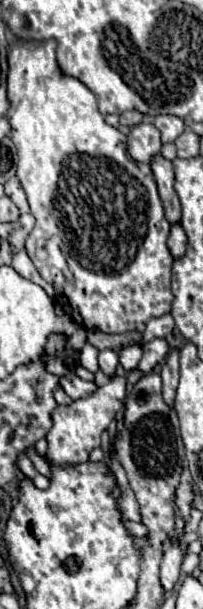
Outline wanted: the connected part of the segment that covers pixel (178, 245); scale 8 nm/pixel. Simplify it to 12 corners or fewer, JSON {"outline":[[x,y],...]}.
{"outline":[[181,225],[171,227],[167,247],[173,257],[183,257],[187,235]]}

